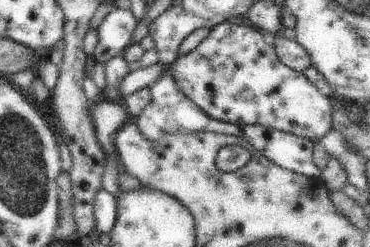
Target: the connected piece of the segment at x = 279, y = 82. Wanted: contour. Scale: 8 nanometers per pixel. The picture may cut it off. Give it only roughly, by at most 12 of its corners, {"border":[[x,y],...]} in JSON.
{"border":[[219,24],[186,56],[129,71],[170,71],[212,118],[319,143],[332,98],[261,31]]}

